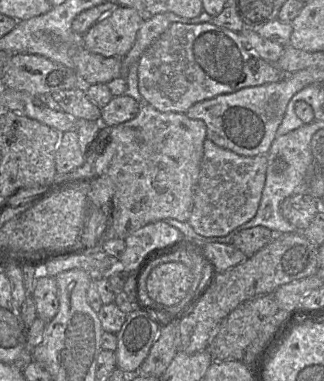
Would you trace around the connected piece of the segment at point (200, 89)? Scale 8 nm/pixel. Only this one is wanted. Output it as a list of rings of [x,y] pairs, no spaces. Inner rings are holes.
[[[171,23],[142,54],[138,61],[138,89],[145,102],[160,112],[186,113],[197,102],[246,87],[279,82],[288,75],[284,71],[245,48],[240,33],[211,23]]]

